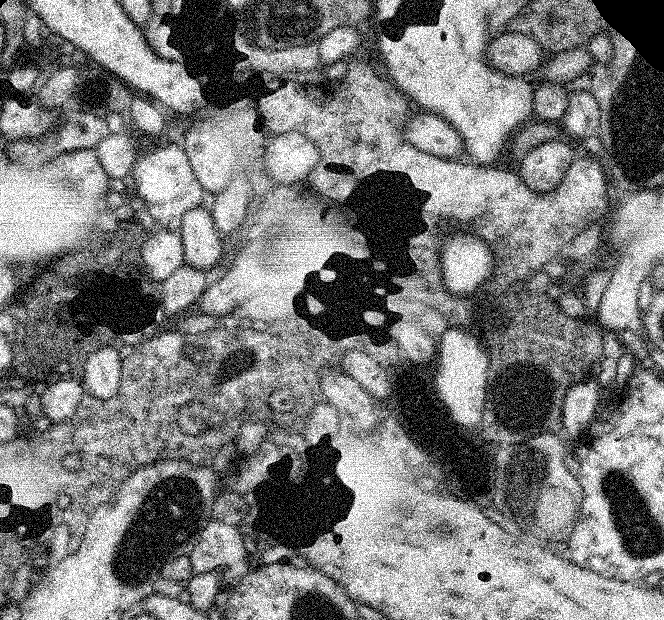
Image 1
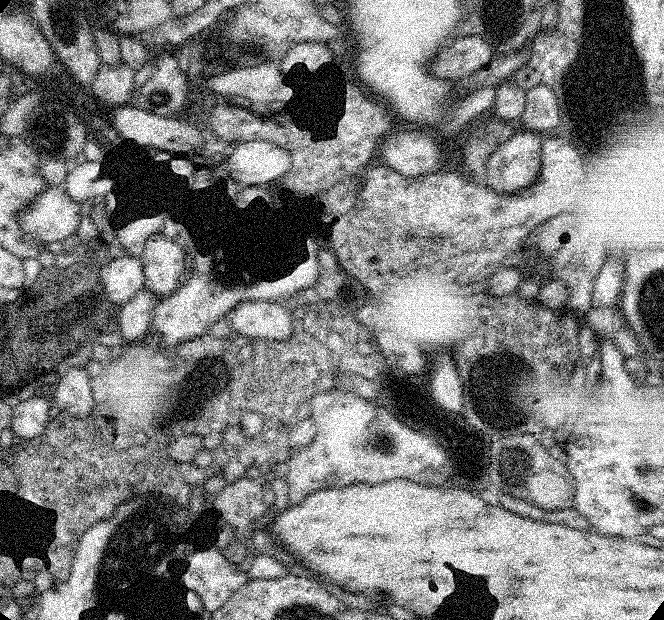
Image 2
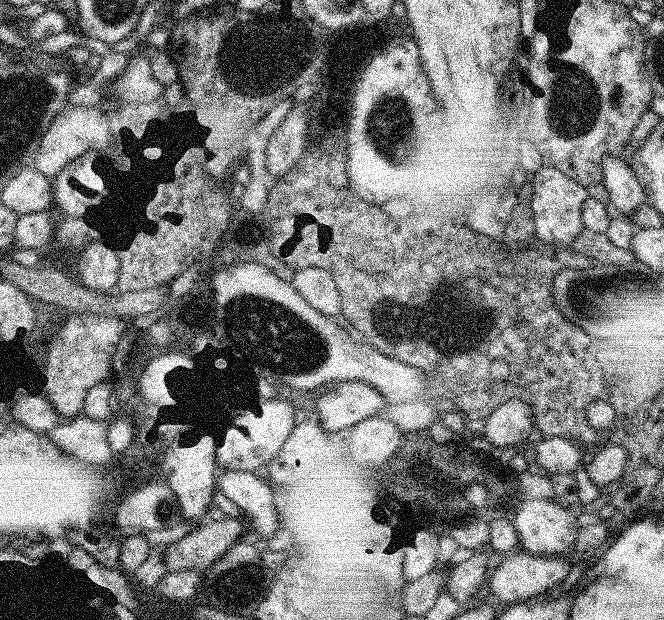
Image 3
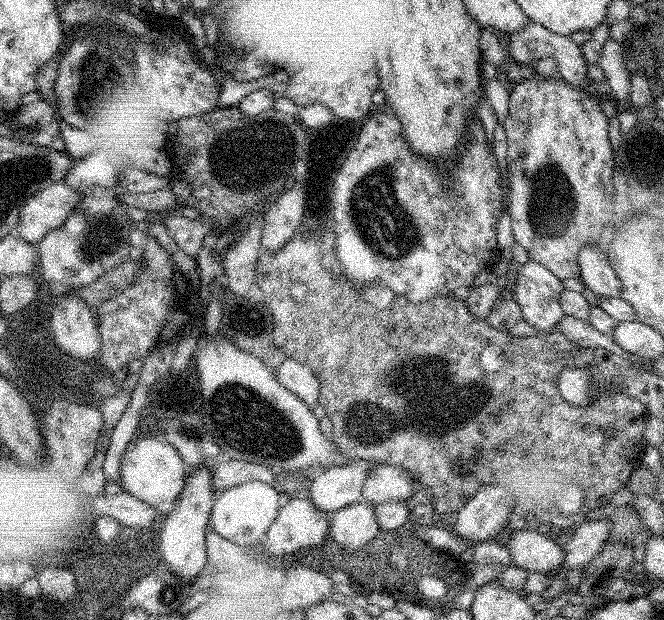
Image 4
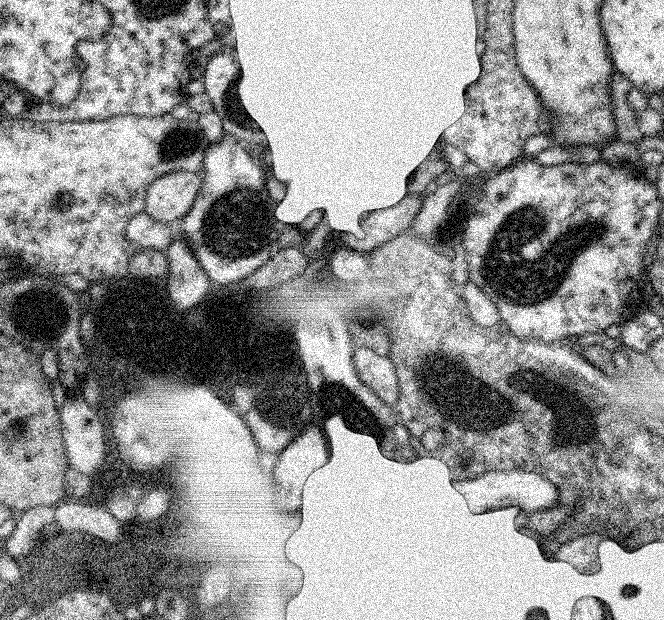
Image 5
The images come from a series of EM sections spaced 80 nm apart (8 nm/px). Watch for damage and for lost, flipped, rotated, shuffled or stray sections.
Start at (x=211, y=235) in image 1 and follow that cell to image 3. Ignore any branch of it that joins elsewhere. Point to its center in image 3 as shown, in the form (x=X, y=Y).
(x=353, y=402)

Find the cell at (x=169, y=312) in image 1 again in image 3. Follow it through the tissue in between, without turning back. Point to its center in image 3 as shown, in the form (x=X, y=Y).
(x=418, y=416)

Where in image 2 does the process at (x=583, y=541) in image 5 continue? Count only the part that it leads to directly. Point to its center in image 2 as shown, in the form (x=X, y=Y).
(x=71, y=394)

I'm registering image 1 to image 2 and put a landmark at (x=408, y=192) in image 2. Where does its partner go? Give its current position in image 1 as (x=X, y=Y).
(x=452, y=183)

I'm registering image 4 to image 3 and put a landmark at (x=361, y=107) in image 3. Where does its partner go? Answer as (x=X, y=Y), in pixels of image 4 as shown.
(x=345, y=197)

